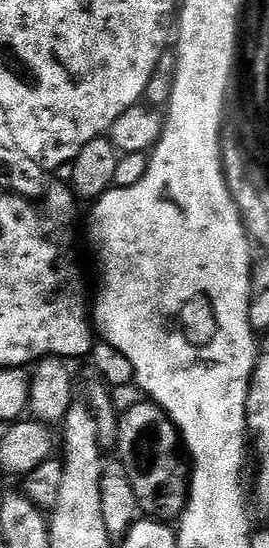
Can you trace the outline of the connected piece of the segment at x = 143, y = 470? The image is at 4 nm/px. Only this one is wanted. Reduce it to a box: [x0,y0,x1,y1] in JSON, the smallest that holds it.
[117,402,189,521]

